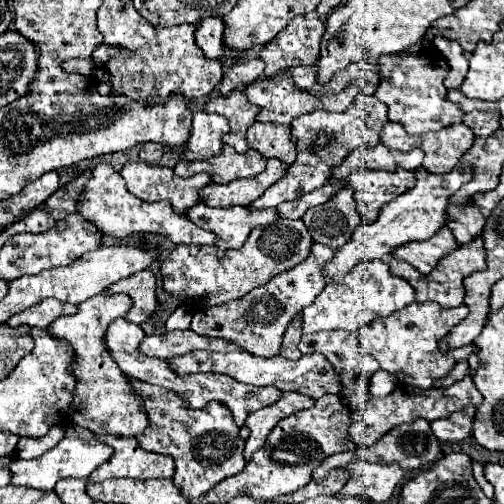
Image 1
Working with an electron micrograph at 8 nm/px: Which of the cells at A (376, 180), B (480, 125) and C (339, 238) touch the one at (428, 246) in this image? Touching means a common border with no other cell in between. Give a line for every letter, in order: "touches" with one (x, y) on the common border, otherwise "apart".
A: apart
B: apart
C: apart

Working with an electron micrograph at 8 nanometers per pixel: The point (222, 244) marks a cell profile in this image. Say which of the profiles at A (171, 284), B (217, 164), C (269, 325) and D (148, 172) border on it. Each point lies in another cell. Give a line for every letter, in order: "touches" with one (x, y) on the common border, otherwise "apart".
A: touches (246, 239)
B: apart
C: apart
D: touches (190, 208)

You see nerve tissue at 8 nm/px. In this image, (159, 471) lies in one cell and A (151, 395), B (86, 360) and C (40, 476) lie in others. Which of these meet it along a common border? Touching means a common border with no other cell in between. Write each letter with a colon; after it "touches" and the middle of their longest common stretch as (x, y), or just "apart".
A: touches (157, 453)
B: touches (115, 434)
C: touches (104, 461)

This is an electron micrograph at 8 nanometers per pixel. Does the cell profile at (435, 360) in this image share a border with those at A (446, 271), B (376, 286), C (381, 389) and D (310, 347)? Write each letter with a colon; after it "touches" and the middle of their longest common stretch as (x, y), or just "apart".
A: touches (438, 304)
B: touches (385, 316)
C: touches (390, 373)
D: touches (367, 352)

